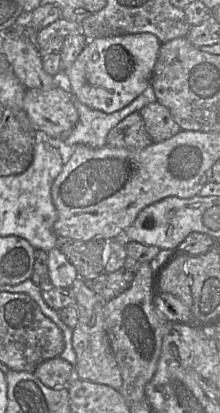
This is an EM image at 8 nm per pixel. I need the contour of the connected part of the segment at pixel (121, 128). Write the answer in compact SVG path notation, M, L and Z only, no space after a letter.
M139 112L130 114L112 128L106 139L106 145L109 147L129 150L142 150L152 143Z

